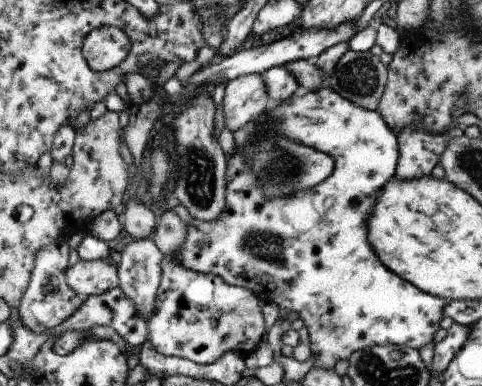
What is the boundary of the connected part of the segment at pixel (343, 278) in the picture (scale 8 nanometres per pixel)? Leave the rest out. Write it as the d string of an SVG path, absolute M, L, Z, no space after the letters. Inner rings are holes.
M325 85L318 91L309 91L304 96L294 96L286 102L282 102L280 106L269 107L268 110L260 117L256 117L246 127L240 128L238 132L233 134L235 138L235 152L234 154L226 154L228 158L228 174L226 180L228 180L228 190L226 192L226 210L222 212L222 216L218 220L212 222L204 222L198 220L198 218L192 218L187 224L188 226L188 240L186 244L182 246L182 254L180 254L179 262L186 266L186 268L194 270L195 272L213 274L213 276L220 276L222 280L226 280L231 286L238 286L248 288L253 294L260 298L267 298L268 300L274 300L279 308L284 307L288 311L298 312L299 317L304 322L304 326L310 332L310 347L314 352L314 358L316 358L315 366L318 368L334 368L340 360L349 360L350 356L354 352L360 351L362 348L368 348L368 346L375 345L396 345L400 347L408 347L419 350L422 346L433 343L434 334L440 329L440 322L444 316L444 308L450 304L450 300L433 296L432 294L424 292L420 288L417 288L414 284L407 282L403 277L395 274L382 260L380 256L376 254L375 245L371 242L370 237L370 216L374 216L376 212L376 200L380 198L380 190L386 187L387 184L394 180L397 176L397 166L400 158L399 148L399 136L395 133L395 130L387 124L387 121L378 114L378 112L363 109L354 102L347 100L340 96L336 90ZM266 126L270 130L276 128L276 132L288 136L290 140L298 140L302 144L311 145L313 148L318 148L324 153L335 159L336 170L328 180L324 180L324 183L320 184L316 188L310 188L307 191L296 192L294 196L288 196L288 198L266 198L264 190L260 188L260 180L256 180L256 172L248 166L248 156L244 154L244 148L248 147L248 142L252 142L252 136L261 136L266 132Z

